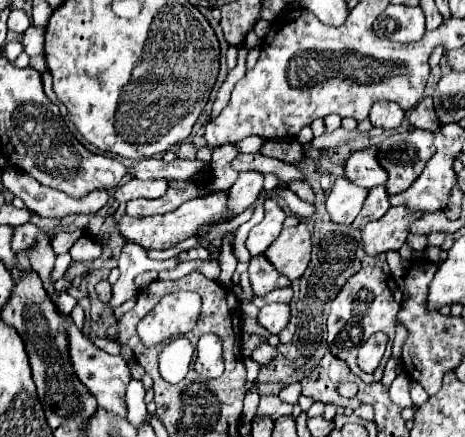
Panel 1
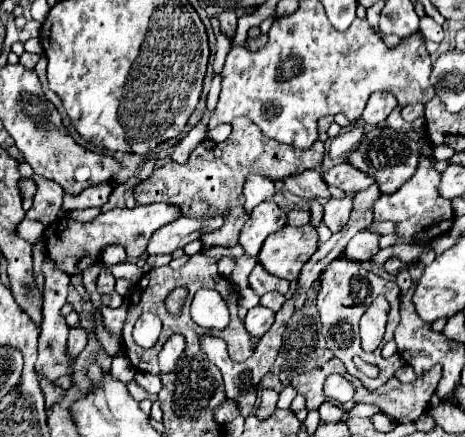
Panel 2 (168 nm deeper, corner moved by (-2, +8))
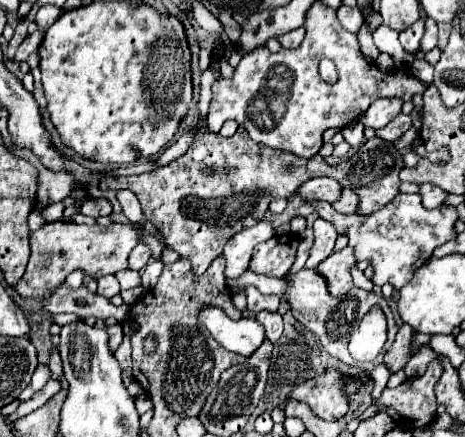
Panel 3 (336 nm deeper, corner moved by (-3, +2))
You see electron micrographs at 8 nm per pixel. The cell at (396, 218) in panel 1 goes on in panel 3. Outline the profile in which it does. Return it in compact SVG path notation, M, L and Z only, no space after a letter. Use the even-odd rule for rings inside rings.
M346 246L342 252L330 254L322 264L318 264L318 274L326 280L328 290L332 296L346 296L352 288L350 284L350 268L356 266L354 254L350 254L350 248Z

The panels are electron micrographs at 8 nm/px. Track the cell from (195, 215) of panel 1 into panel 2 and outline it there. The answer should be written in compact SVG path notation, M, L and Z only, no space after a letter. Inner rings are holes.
M173 204L113 208L105 214L99 214L91 222L75 222L69 218L57 218L51 226L45 228L45 240L49 240L49 256L53 256L53 260L57 260L57 264L63 272L73 276L73 274L81 274L89 264L99 260L101 250L109 244L121 244L127 250L127 256L139 258L145 252L153 232L157 232L157 228L173 222L181 216L183 216L181 208L177 208Z

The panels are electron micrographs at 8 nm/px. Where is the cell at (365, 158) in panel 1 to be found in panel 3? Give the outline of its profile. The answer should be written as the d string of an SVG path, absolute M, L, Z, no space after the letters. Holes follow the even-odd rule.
M310 178L308 182L304 182L298 188L298 196L304 202L312 202L312 200L322 200L322 202L334 202L340 194L342 186L338 186L338 182L330 180L330 178Z

